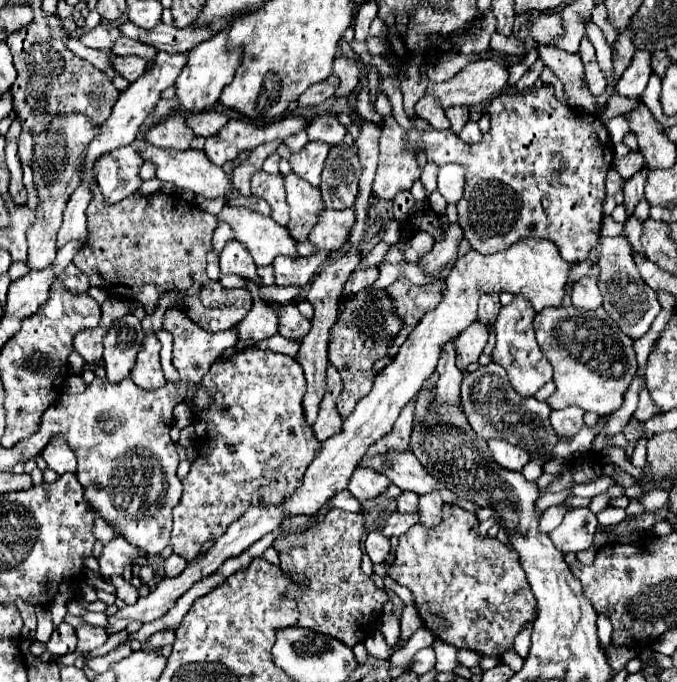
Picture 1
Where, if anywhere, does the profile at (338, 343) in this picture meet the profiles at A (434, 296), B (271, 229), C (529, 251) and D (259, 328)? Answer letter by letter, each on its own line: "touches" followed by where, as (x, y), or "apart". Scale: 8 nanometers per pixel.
A: touches (388, 343)
B: apart
C: touches (361, 398)
D: apart

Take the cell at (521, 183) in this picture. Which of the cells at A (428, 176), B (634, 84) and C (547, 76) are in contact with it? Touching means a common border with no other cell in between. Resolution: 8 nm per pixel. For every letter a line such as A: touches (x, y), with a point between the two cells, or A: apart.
A: touches (434, 163)
B: apart
C: touches (555, 94)

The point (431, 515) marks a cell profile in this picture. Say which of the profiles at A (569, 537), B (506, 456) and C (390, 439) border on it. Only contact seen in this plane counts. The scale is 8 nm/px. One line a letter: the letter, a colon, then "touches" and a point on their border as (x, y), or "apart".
A: apart
B: apart
C: apart

